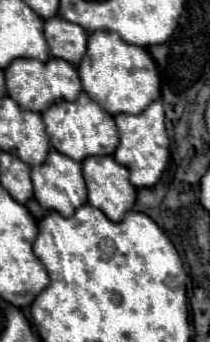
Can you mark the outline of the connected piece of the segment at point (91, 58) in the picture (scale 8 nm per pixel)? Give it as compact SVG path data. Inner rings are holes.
M92 32L88 38L88 52L78 66L84 92L98 102L108 114L138 114L150 102L160 98L160 76L156 62L146 48L126 44L114 32Z

